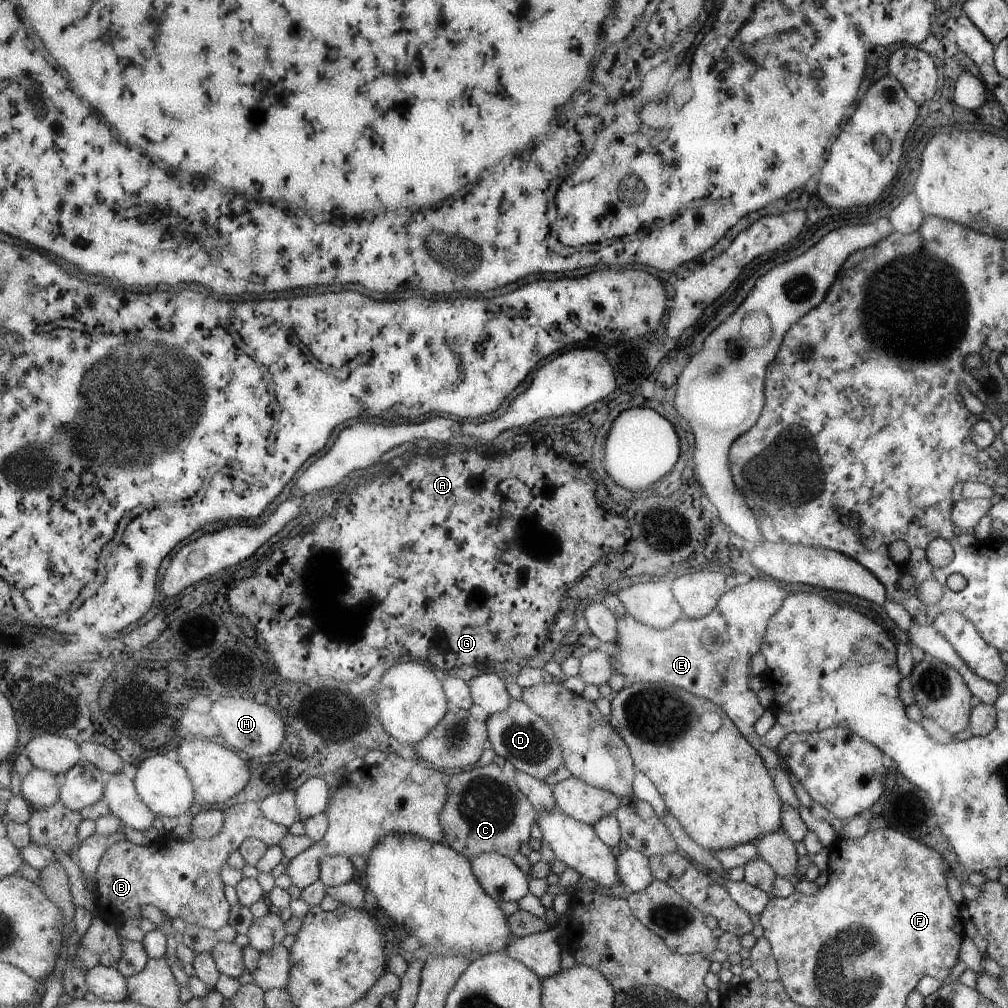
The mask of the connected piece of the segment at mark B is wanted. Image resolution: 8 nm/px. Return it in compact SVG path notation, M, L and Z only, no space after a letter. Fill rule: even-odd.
M245 802L231 806L224 814L224 824L219 833L209 839L197 839L189 841L174 839L172 836L161 836L148 846L131 844L127 839L111 844L100 856L96 867L96 904L101 909L109 910L123 918L140 918L140 909L145 906L153 906L164 913L169 920L180 919L186 925L196 925L211 931L218 930L228 925L230 906L223 895L223 887L219 874L221 867L228 856L247 839L253 838L265 842L267 847L277 845L283 836L288 834L288 828L270 822L259 811L256 802Z

